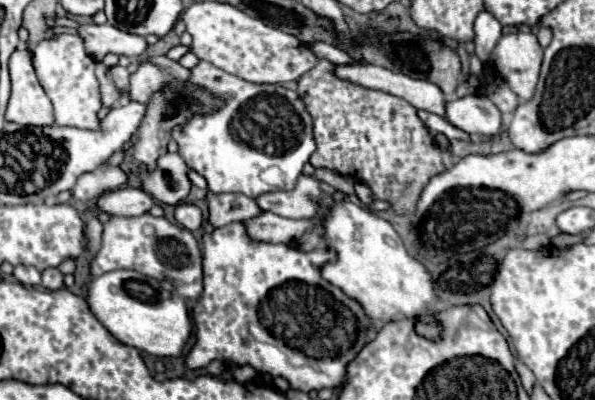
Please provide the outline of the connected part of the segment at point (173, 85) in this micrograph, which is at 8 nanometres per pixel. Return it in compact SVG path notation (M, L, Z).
M173 78L167 86L163 86L161 90L151 94L145 116L135 132L137 142L133 146L133 158L139 162L145 162L149 168L153 168L153 162L157 162L157 158L167 152L167 144L171 140L171 132L175 126L187 124L195 114L213 114L213 112L221 110L221 106L223 106L223 100L213 96L211 92L207 92L195 84L187 84L185 80Z

